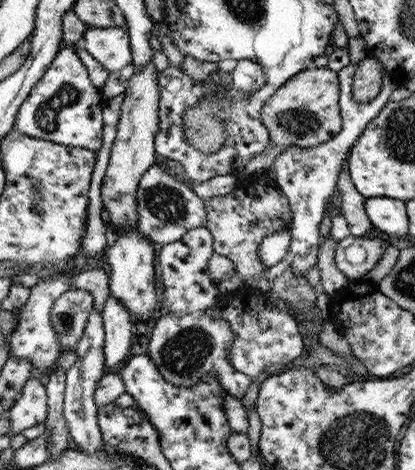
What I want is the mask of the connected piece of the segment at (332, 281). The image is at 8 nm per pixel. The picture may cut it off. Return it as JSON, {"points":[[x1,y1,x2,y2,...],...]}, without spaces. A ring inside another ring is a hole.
{"points":[[327,238,319,246,317,268,320,271,321,287,331,296,334,296,348,283,347,276,339,269,335,261,335,248,338,242]]}

